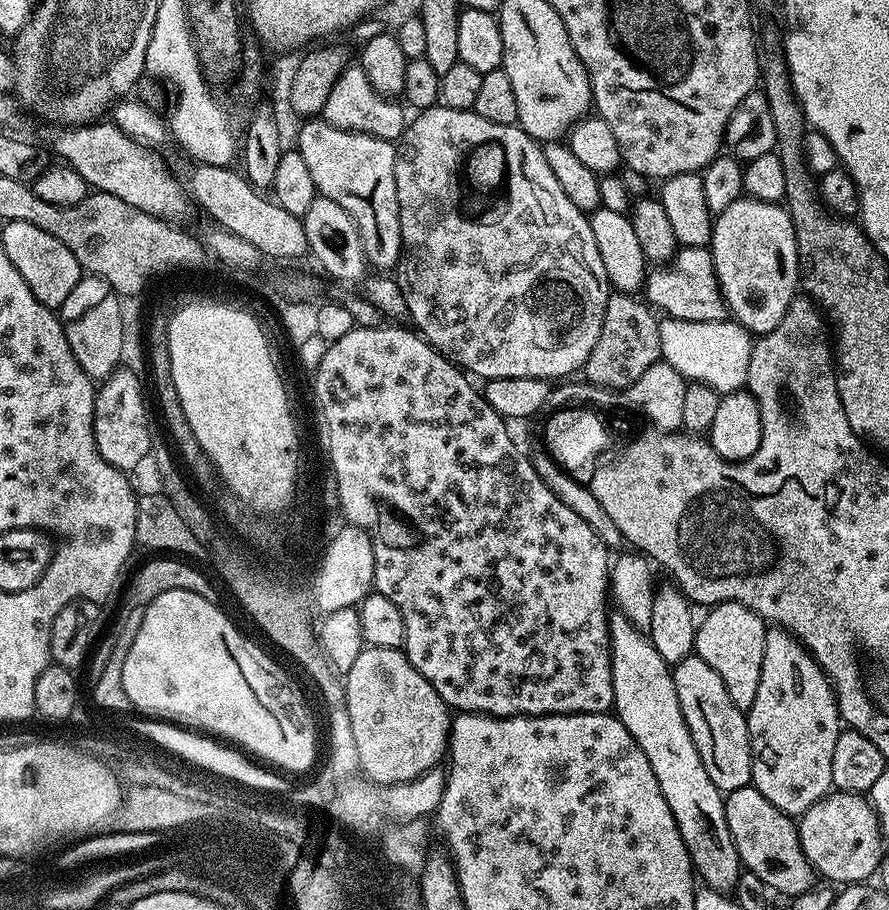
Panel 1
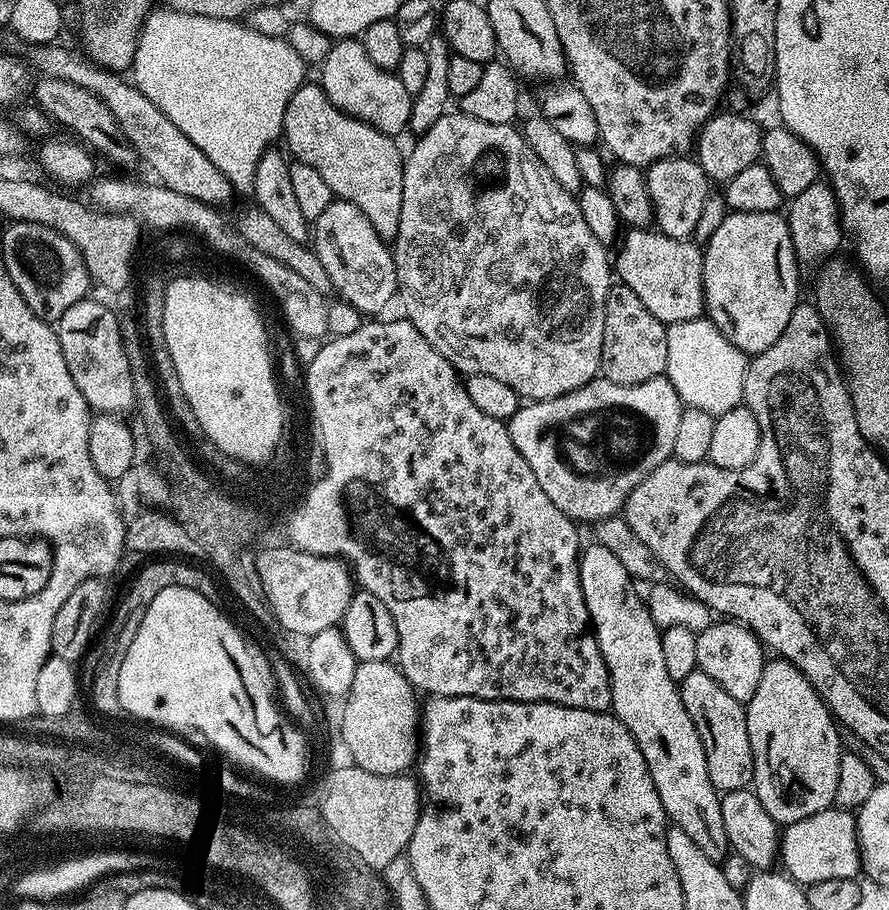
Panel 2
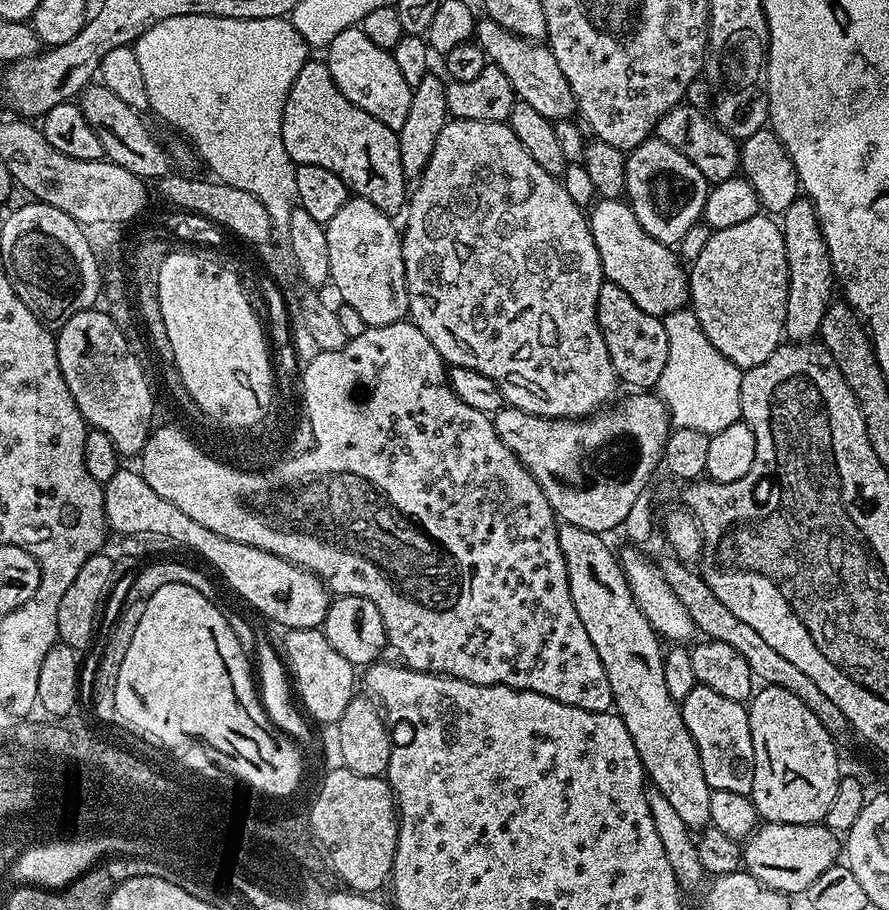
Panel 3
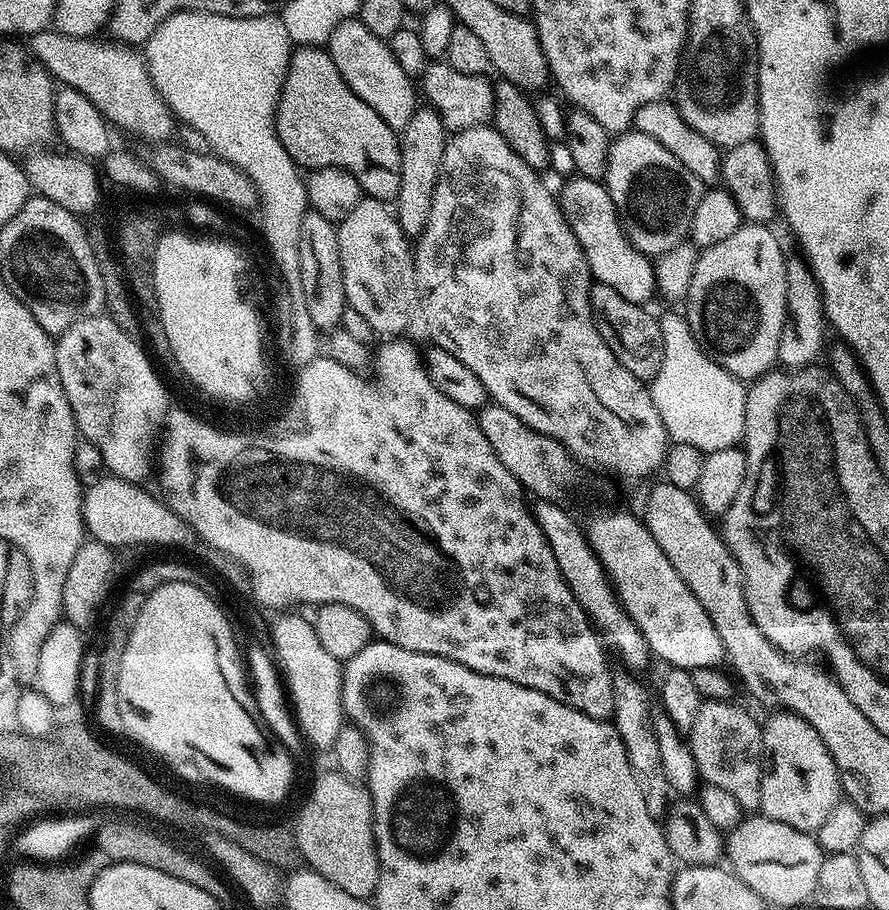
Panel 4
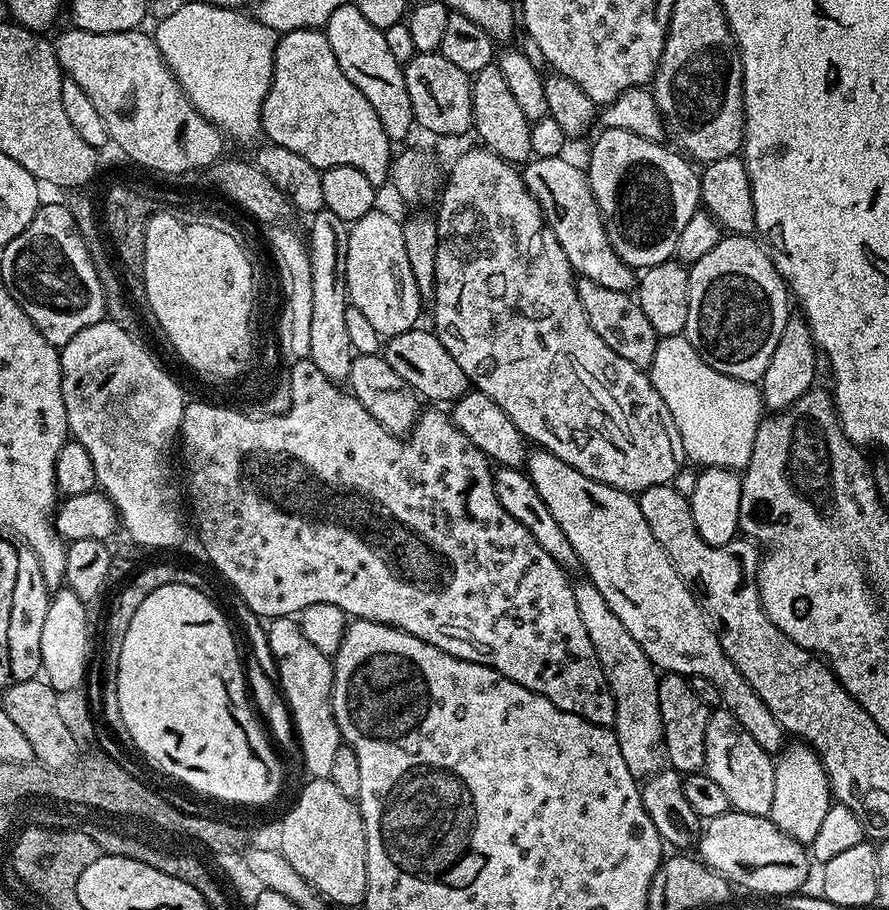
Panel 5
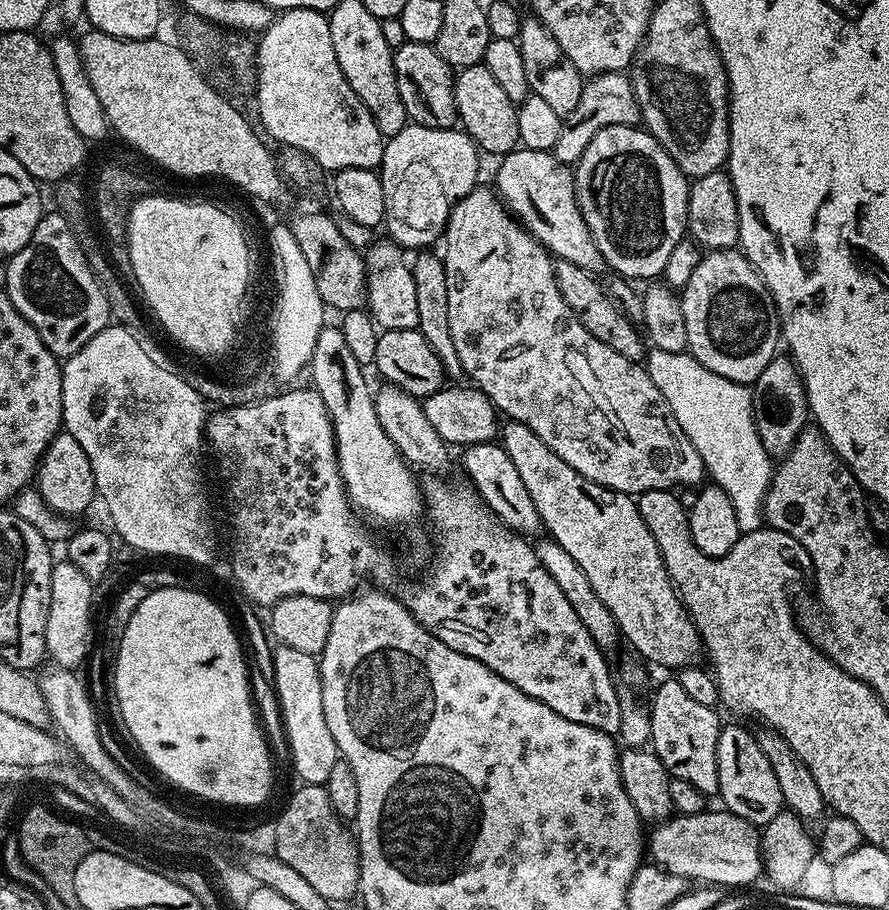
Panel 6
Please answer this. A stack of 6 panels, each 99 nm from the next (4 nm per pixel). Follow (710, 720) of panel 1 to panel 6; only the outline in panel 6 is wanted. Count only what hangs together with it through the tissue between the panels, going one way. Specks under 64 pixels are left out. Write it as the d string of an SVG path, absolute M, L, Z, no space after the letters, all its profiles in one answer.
M725 723L718 734L718 782L723 807L751 824L769 824L784 808L778 778L774 778L774 769L766 762L766 754L762 754L755 735L736 724Z

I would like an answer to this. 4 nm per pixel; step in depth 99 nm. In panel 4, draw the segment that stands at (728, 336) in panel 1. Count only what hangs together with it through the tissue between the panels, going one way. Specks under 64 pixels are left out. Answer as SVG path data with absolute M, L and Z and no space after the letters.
M668 310L672 312L659 313L660 329L662 330L662 370L658 370L658 374L650 381L650 391L652 401L658 410L658 418L662 418L662 426L666 426L668 431L668 439L672 444L686 444L694 446L702 453L713 452L714 450L726 450L727 448L737 447L744 438L744 419L746 418L746 384L745 381L739 380L736 376L732 376L718 361L712 359L708 355L704 347L696 341L695 334L690 330L687 315L676 313L676 310Z

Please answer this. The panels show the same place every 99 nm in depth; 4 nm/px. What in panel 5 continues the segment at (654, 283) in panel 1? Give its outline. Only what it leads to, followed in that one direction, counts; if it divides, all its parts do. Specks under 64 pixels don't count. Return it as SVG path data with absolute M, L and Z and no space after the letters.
M559 155L541 156L527 161L522 168L524 185L540 203L544 222L554 238L558 238L558 246L566 250L566 258L570 258L570 266L577 277L598 282L598 286L607 286L610 290L631 293L634 288L634 270L624 264L610 246L598 202L588 185L587 171L581 165L579 168L564 159L563 155Z

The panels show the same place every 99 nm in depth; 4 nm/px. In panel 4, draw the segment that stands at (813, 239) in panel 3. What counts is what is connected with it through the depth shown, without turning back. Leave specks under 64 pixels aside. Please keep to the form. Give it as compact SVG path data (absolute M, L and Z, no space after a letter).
M789 259L786 263L786 306L788 307L788 315L784 317L782 338L778 338L776 359L788 370L815 365L819 361L816 359L819 356L821 359L826 348L826 343L824 344L826 321L824 318L824 299L807 259Z

